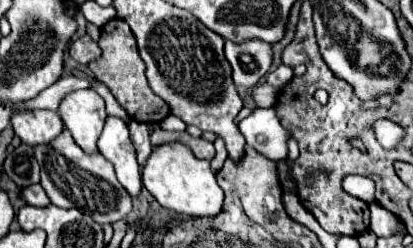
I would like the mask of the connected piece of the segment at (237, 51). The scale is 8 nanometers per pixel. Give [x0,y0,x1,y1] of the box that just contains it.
[225,42,273,92]

